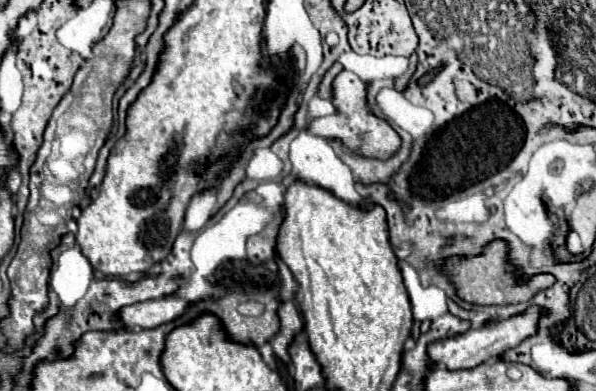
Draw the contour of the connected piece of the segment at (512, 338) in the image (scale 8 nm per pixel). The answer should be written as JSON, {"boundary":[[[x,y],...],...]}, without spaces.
{"boundary":[[[531,306],[525,314],[519,314],[519,316],[513,316],[513,318],[507,318],[503,322],[497,322],[497,324],[489,324],[489,326],[483,326],[479,330],[467,330],[463,334],[455,334],[451,338],[443,338],[443,340],[435,340],[427,346],[427,358],[433,362],[433,364],[441,364],[443,368],[447,370],[469,370],[469,368],[475,368],[491,358],[497,358],[501,356],[505,350],[509,348],[515,348],[521,340],[533,336],[537,332],[537,320],[541,316],[541,310],[537,306]]]}

